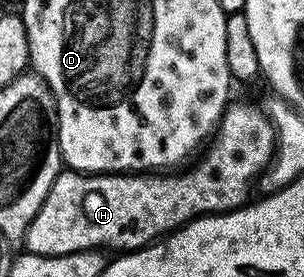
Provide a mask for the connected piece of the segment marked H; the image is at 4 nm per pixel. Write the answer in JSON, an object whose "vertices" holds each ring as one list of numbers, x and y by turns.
{"vertices":[[236,102,226,106,207,149,200,155,201,163,190,165,184,172,83,174,62,169,27,228,24,249,39,256,63,256,94,248,105,252,141,250,192,218,226,214,246,205,251,198,249,190,251,194,251,187,273,161,277,133,260,105]]}

